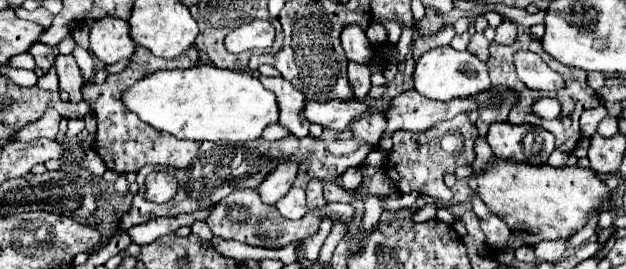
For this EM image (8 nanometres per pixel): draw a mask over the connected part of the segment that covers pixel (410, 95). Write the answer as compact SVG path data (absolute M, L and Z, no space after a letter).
M415 90L403 92L389 102L387 136L391 136L397 130L407 130L407 132L419 134L443 120L451 120L459 112L473 112L477 108L479 108L479 102L475 102L473 98L435 102L435 100L423 98Z

